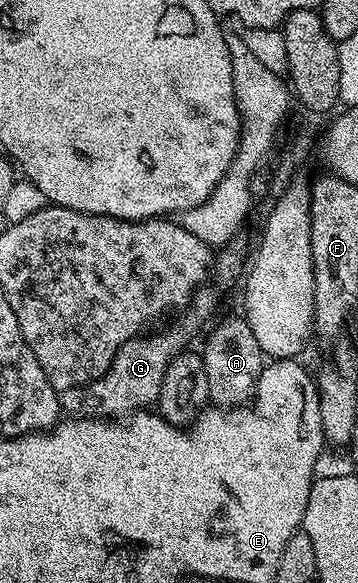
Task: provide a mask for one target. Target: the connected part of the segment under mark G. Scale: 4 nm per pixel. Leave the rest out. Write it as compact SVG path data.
M198 288L189 299L189 305L184 307L181 319L177 322L177 330L165 330L162 334L153 334L150 338L146 336L138 336L132 338L127 344L123 344L119 348L119 352L115 356L115 360L111 364L111 368L102 378L96 378L94 382L89 383L84 388L76 390L60 391L62 411L69 416L80 416L84 419L95 418L98 420L121 420L126 416L132 416L138 412L144 411L146 408L152 407L159 396L159 388L163 388L163 372L167 372L169 361L178 352L186 349L190 345L189 342L193 338L193 333L208 320L213 310L217 306L217 294L213 290L205 290L206 288Z

